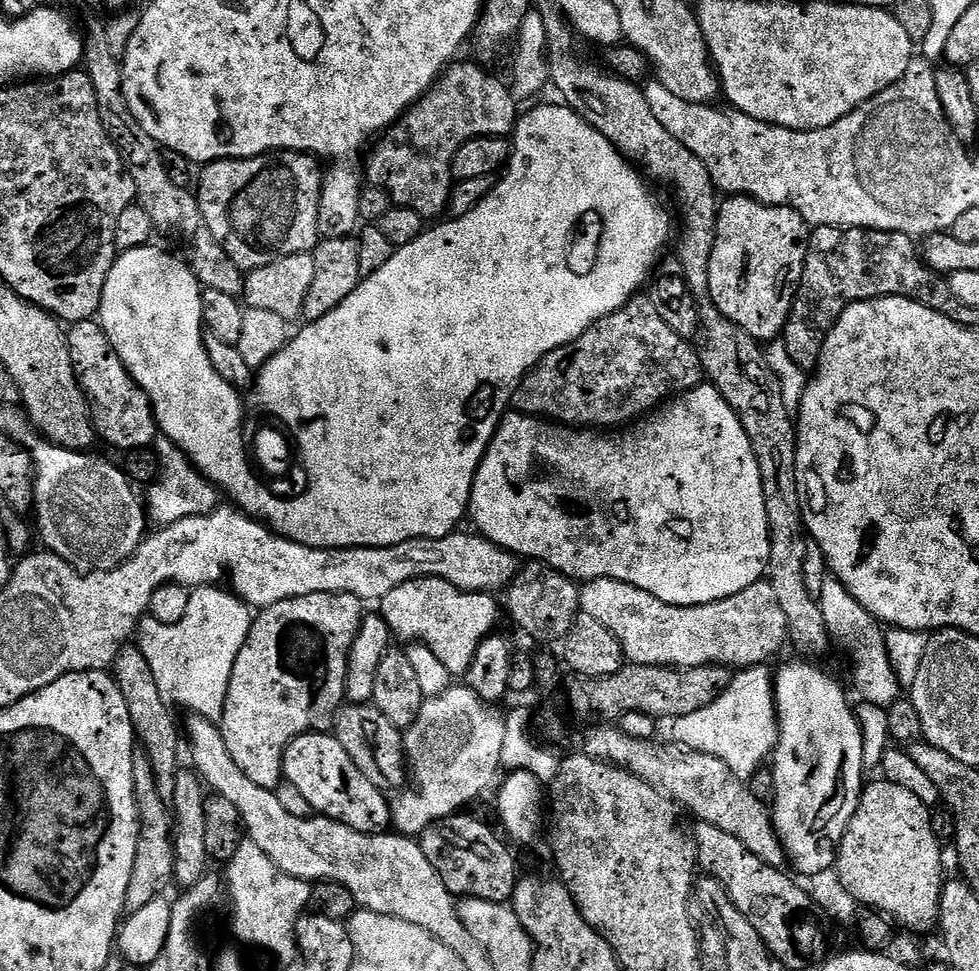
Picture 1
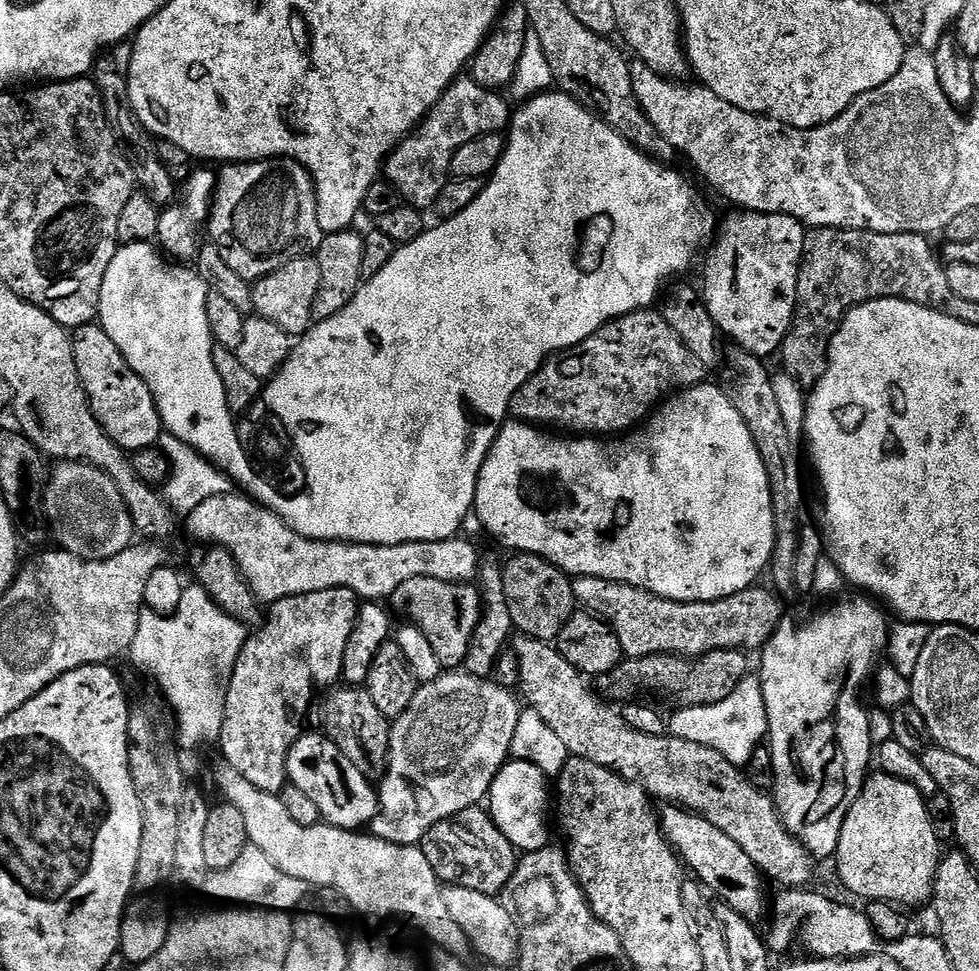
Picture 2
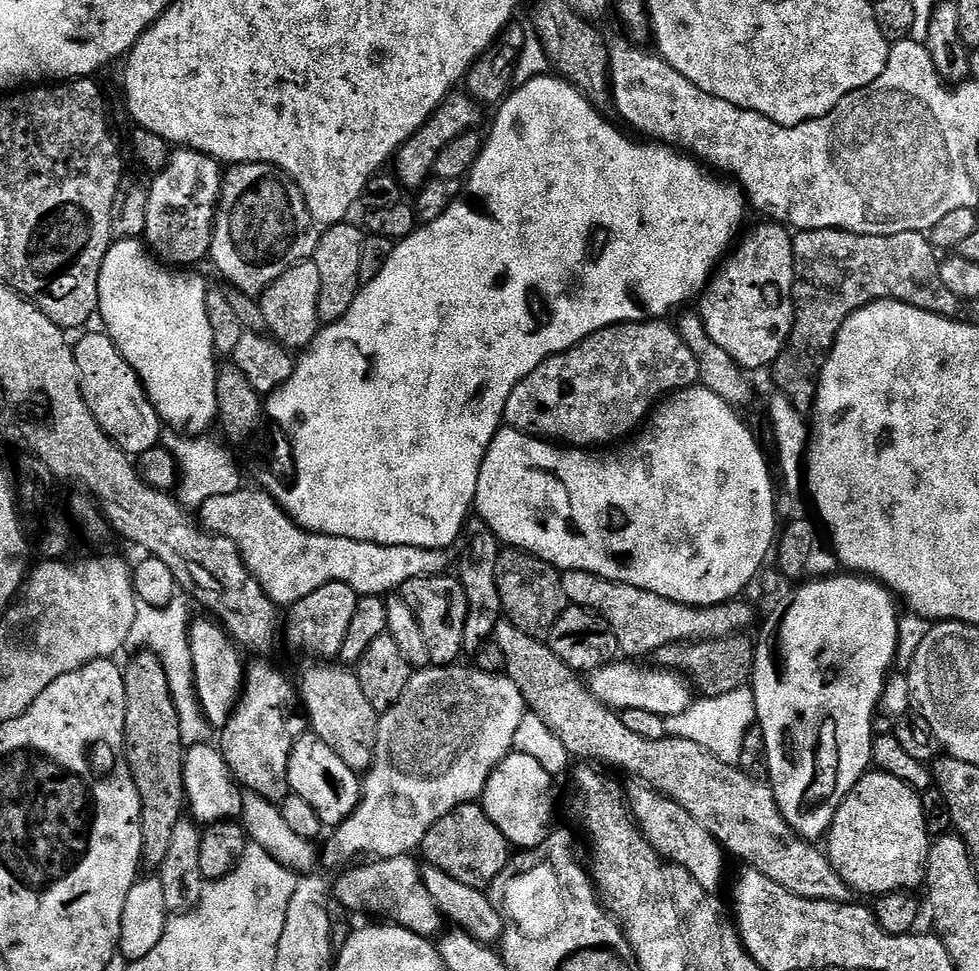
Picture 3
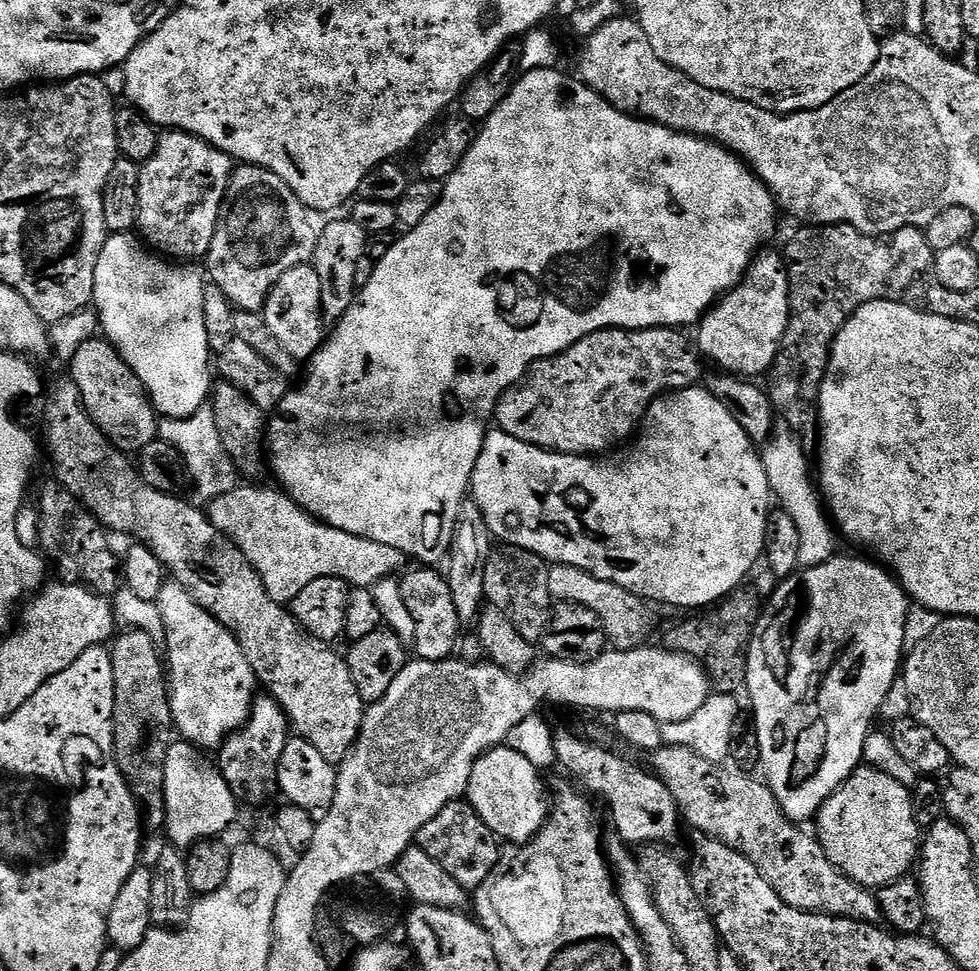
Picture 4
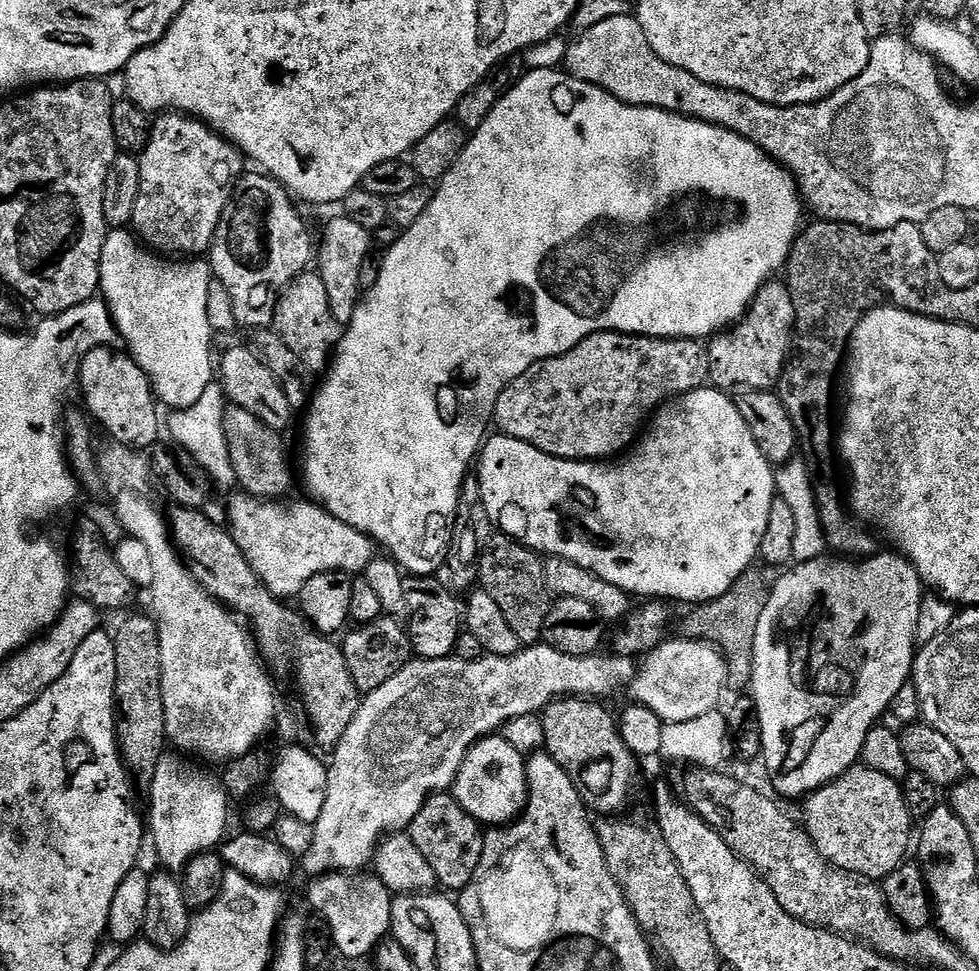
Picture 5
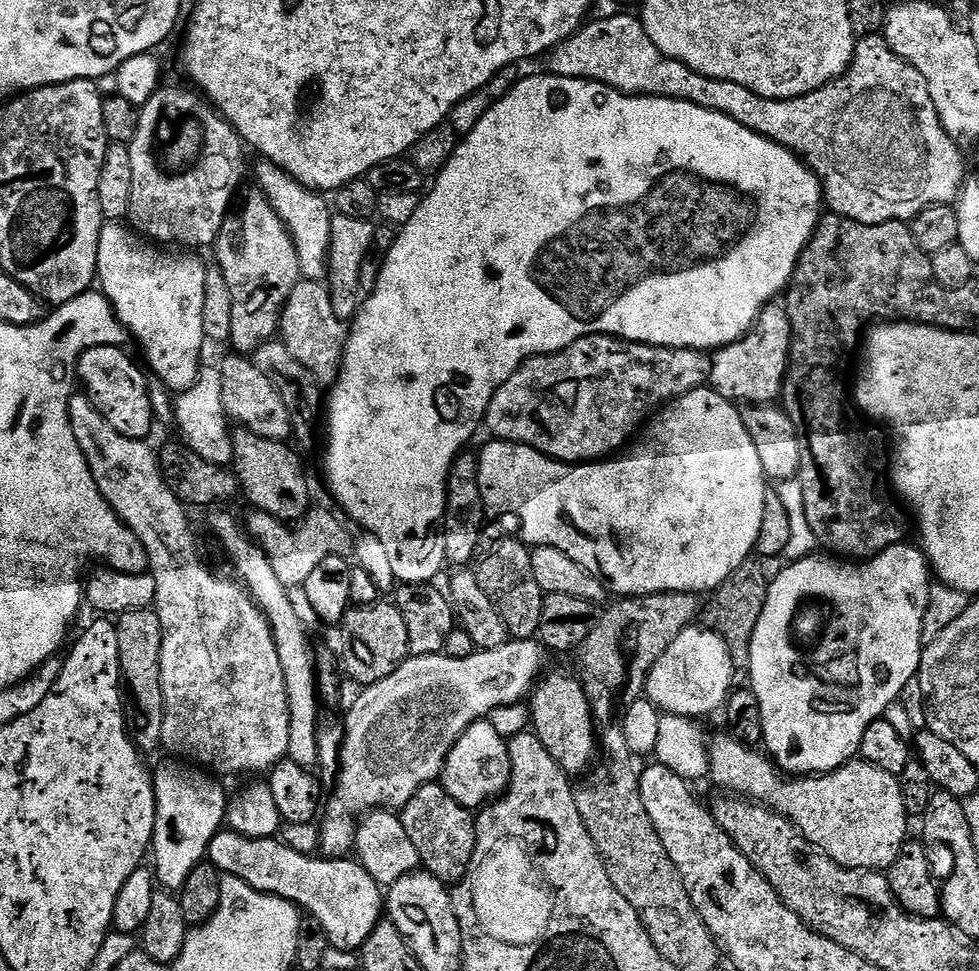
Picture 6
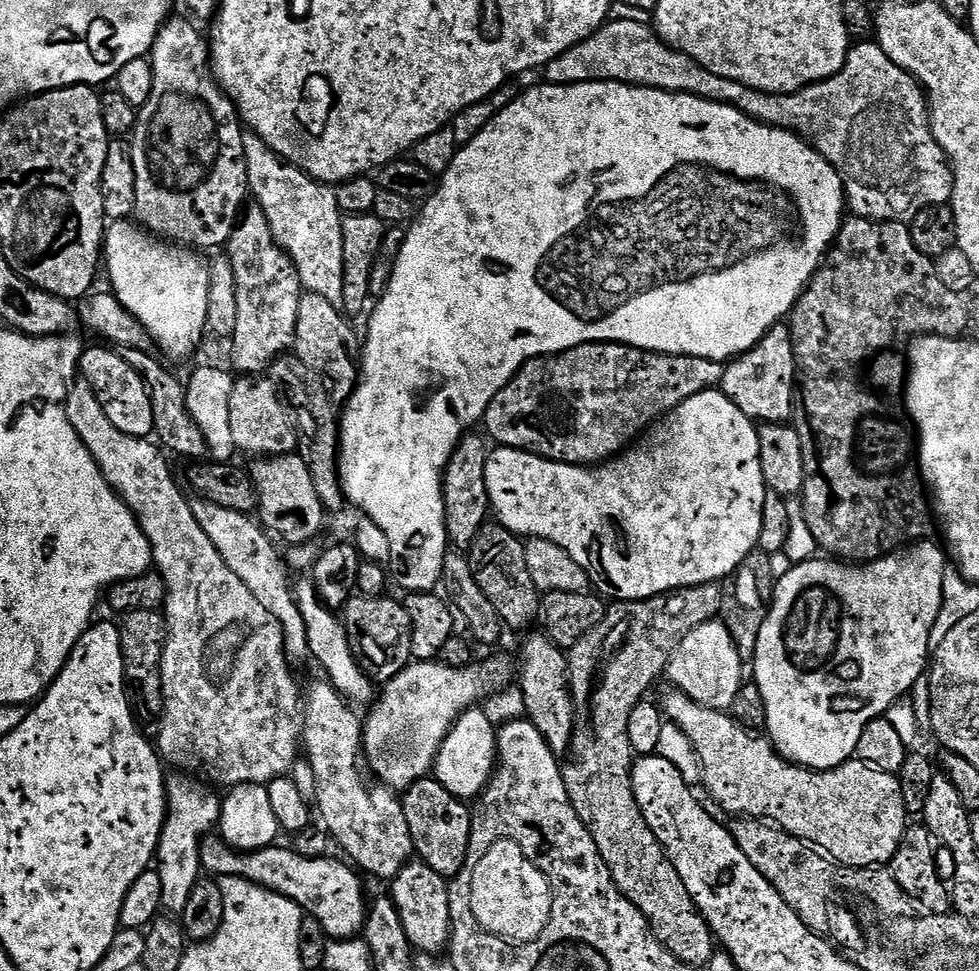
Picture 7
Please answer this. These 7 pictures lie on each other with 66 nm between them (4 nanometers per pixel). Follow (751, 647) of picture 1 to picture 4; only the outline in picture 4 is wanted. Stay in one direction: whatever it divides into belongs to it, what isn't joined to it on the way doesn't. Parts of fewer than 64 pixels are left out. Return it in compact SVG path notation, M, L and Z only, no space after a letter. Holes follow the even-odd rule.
M552 564L549 570L550 592L553 599L565 604L586 606L598 614L602 626L606 630L609 641L617 649L642 648L649 643L652 631L656 628L656 616L651 612L649 601L643 596L635 596L630 590L618 586L614 582L600 580L594 574L582 570L578 566Z

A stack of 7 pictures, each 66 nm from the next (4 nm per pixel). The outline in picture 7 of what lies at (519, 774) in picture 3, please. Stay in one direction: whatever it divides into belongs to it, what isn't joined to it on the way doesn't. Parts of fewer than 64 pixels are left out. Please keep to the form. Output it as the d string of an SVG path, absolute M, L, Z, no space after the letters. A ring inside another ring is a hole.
M473 706L460 713L436 754L434 779L460 800L468 802L479 797L496 767L496 734L497 729L486 718L483 707Z

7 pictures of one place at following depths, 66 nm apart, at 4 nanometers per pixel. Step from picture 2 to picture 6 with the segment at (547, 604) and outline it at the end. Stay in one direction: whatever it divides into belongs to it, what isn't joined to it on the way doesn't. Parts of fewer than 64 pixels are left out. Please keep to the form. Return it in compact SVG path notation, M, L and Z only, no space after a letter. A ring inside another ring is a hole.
M487 525L479 538L474 571L478 584L506 622L509 635L515 640L533 639L540 630L546 594L534 575L531 549L500 525Z

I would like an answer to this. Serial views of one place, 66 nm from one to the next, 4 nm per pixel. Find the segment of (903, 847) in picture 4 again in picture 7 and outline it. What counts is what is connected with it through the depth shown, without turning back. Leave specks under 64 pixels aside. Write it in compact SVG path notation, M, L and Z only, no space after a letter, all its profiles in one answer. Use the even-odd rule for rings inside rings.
M669 690L664 696L662 712L676 724L694 746L700 759L700 778L705 788L722 807L736 818L767 818L777 828L784 829L807 844L815 846L825 856L846 868L874 868L891 865L894 854L904 837L910 820L902 802L899 779L893 773L883 772L855 758L837 768L817 770L801 768L784 759L772 746L767 735L744 728L727 711L704 708L686 693Z

